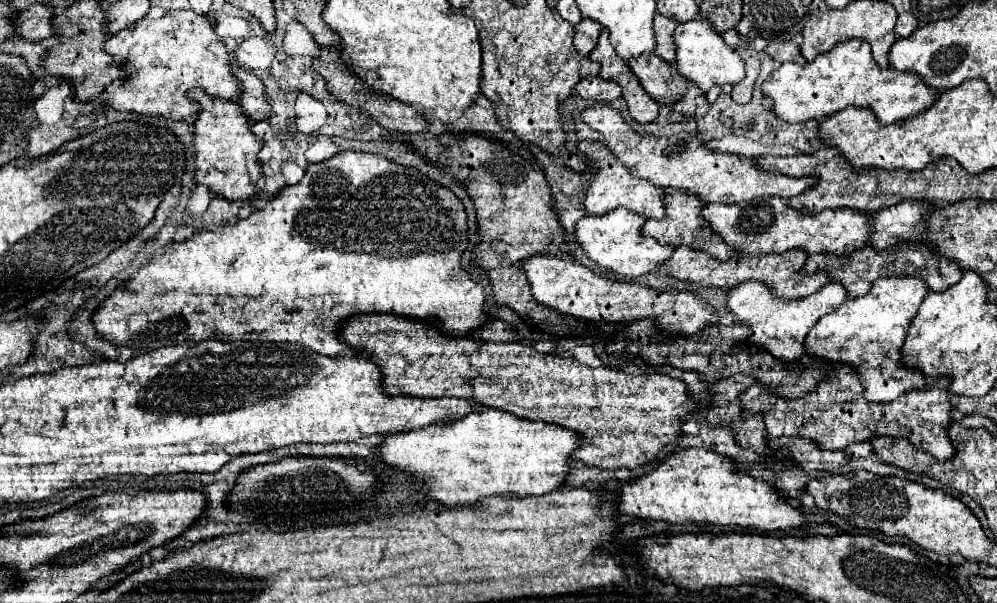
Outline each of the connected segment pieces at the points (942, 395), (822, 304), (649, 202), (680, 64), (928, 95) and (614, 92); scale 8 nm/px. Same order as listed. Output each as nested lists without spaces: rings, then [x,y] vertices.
[[[838,364],[836,374],[830,376],[828,380],[824,380],[820,386],[816,386],[814,392],[808,392],[804,398],[796,398],[796,400],[780,398],[772,390],[764,388],[764,384],[758,384],[758,382],[752,384],[740,398],[742,398],[744,416],[756,414],[756,412],[764,414],[764,424],[768,428],[770,438],[804,436],[804,438],[812,438],[812,440],[820,442],[822,446],[828,446],[828,450],[834,450],[834,448],[840,450],[840,448],[846,448],[848,444],[866,442],[876,436],[892,436],[892,438],[906,438],[916,448],[926,450],[928,454],[932,454],[938,460],[952,460],[956,450],[948,438],[948,428],[952,424],[952,404],[948,400],[948,384],[950,384],[948,376],[940,376],[930,384],[930,388],[914,390],[910,394],[900,396],[894,402],[870,402],[864,398],[864,386],[860,382],[860,372],[854,366]]]
[[[750,280],[740,286],[734,286],[728,296],[728,306],[730,312],[736,316],[738,322],[744,322],[750,326],[750,336],[748,342],[762,346],[768,350],[772,356],[792,362],[798,360],[806,354],[804,348],[804,338],[812,330],[812,326],[826,314],[834,312],[842,302],[846,302],[848,290],[840,282],[830,282],[818,292],[806,296],[806,298],[796,298],[796,300],[784,300],[772,292],[770,286],[764,286],[764,282]]]
[[[582,140],[578,144],[578,148],[584,152],[584,154],[590,154],[596,158],[598,162],[598,174],[596,178],[592,180],[588,192],[586,192],[586,200],[584,200],[584,208],[586,208],[586,214],[592,214],[592,216],[602,216],[602,214],[608,214],[620,206],[632,210],[632,212],[638,212],[638,214],[644,214],[646,218],[664,218],[666,216],[666,210],[664,210],[664,188],[662,186],[656,186],[652,184],[650,180],[646,178],[638,178],[634,176],[626,166],[622,166],[622,162],[612,154],[612,150],[608,150],[608,146],[604,142],[592,142],[592,140]]]
[[[698,18],[690,20],[684,24],[678,24],[674,32],[674,42],[676,42],[676,68],[678,72],[688,78],[690,82],[696,82],[702,92],[708,92],[714,84],[724,86],[724,84],[738,84],[744,78],[744,60],[740,54],[730,48],[722,34],[710,26],[708,20]]]
[[[862,38],[838,42],[830,52],[816,56],[814,62],[784,62],[762,84],[762,92],[774,100],[774,112],[786,122],[822,120],[846,106],[868,106],[876,112],[882,126],[930,108],[940,92],[928,86],[916,72],[900,72],[880,68],[870,52],[870,44]]]
[[[586,76],[576,84],[576,92],[582,98],[590,98],[594,102],[612,102],[622,96],[620,84],[612,80],[604,80],[600,76]]]

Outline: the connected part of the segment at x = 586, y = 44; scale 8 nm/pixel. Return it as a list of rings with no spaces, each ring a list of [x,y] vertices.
[[[582,18],[578,24],[576,24],[576,34],[574,34],[574,46],[580,54],[588,56],[596,42],[598,42],[598,36],[600,36],[600,30],[602,26],[596,24],[596,22],[590,22],[590,18]]]

